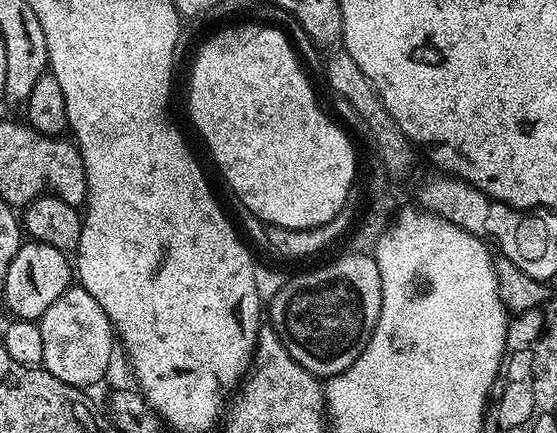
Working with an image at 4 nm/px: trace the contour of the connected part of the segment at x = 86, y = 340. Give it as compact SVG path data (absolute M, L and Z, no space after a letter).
M72 287L57 295L38 320L44 357L42 368L49 370L61 383L88 387L95 385L111 365L111 352L117 349L117 337L109 315L101 311L101 303L82 287Z

